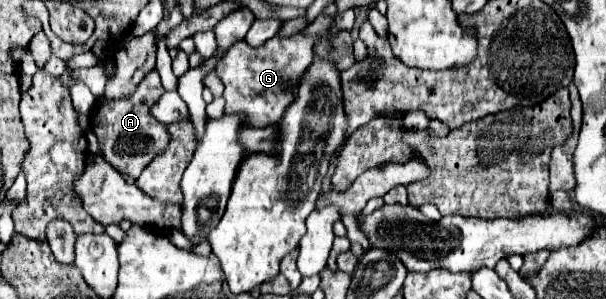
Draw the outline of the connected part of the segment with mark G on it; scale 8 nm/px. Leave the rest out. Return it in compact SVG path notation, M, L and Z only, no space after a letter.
M300 34L292 38L274 36L258 48L252 48L246 42L236 42L216 66L216 74L226 86L224 112L242 112L248 120L248 128L266 128L270 124L276 124L276 120L280 120L284 108L288 106L288 100L292 100L300 76L312 62L314 42L316 40L312 40L312 36Z

